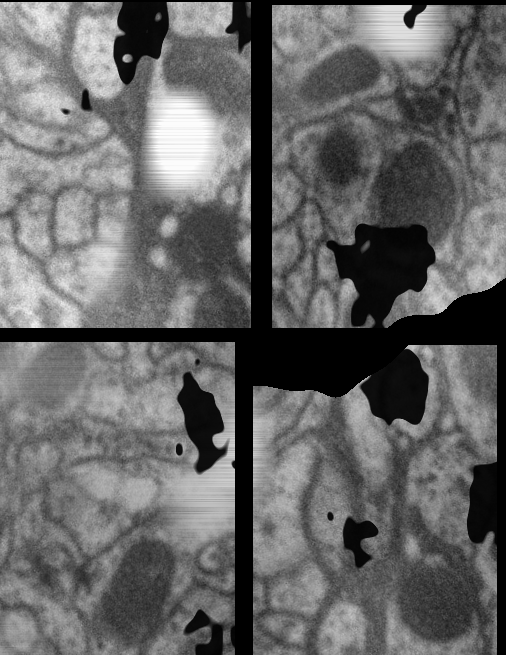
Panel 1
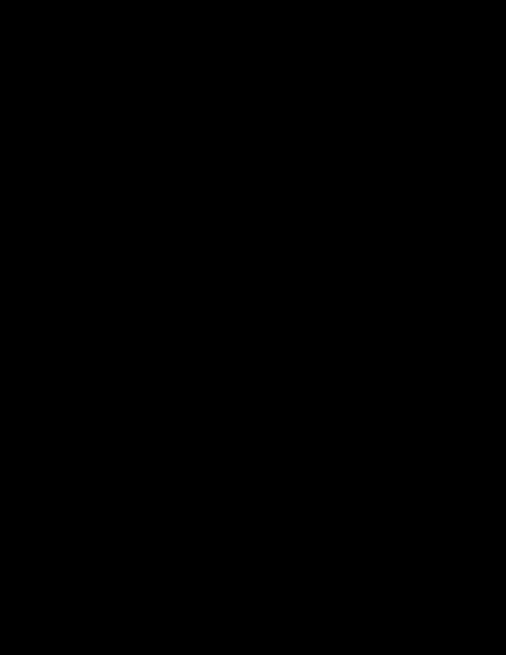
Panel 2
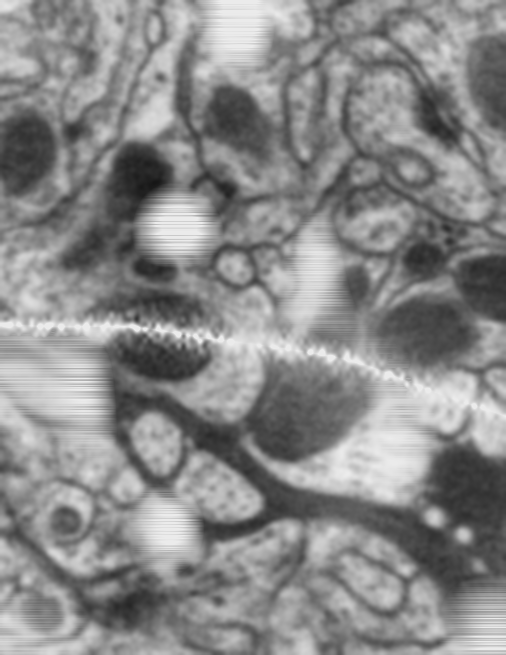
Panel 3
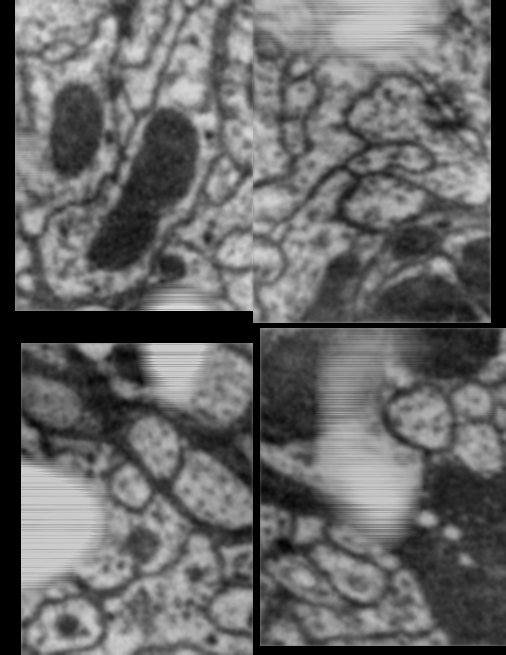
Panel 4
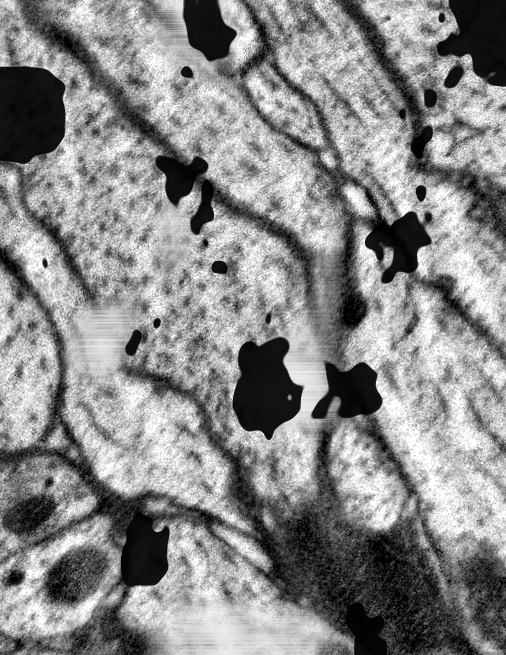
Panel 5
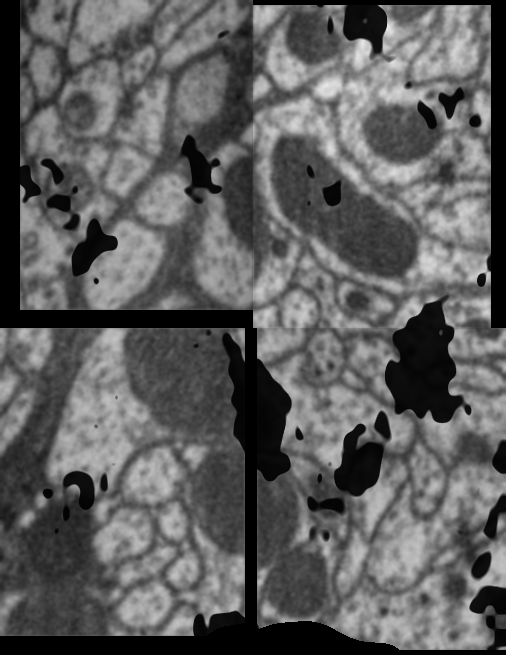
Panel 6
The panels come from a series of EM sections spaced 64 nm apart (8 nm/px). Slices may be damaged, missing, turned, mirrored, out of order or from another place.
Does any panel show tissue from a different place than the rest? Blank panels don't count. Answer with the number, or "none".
5

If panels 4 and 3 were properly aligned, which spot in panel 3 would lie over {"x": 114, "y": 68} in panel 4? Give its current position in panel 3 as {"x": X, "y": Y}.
{"x": 76, "y": 106}

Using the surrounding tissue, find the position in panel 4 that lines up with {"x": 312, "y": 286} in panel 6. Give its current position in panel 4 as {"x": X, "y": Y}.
{"x": 210, "y": 236}

